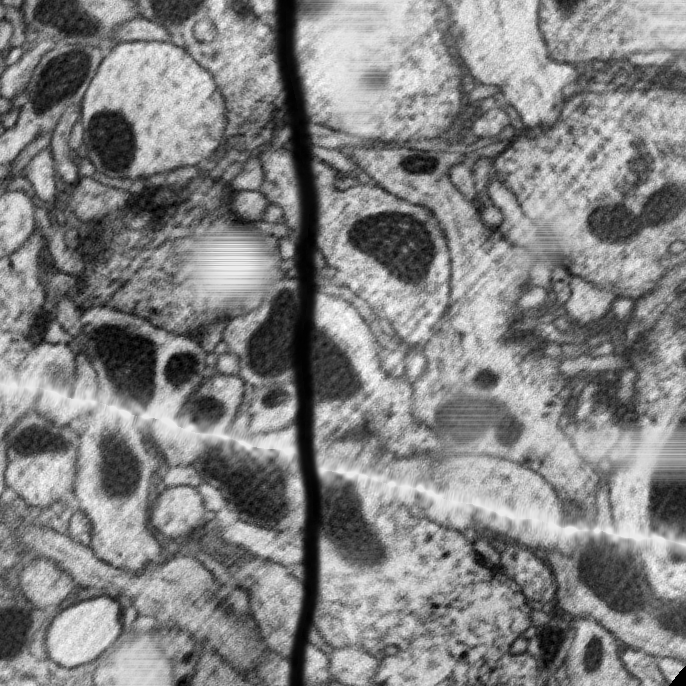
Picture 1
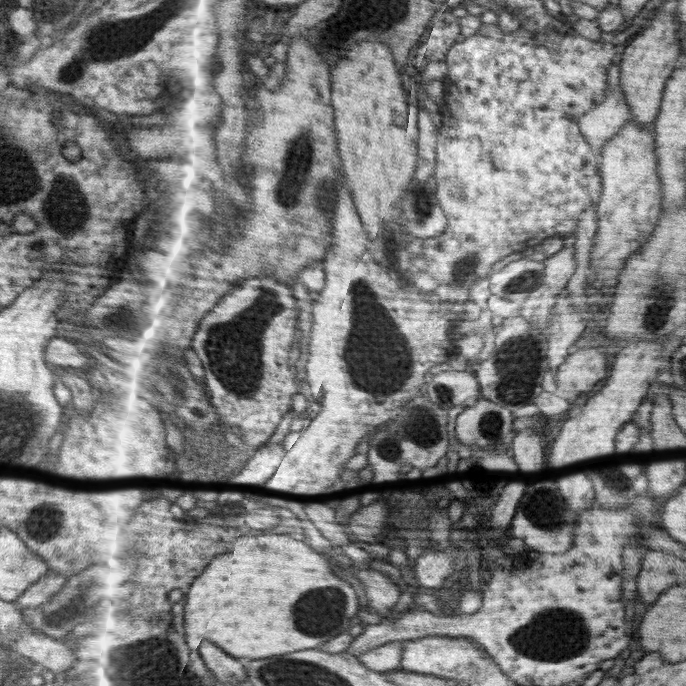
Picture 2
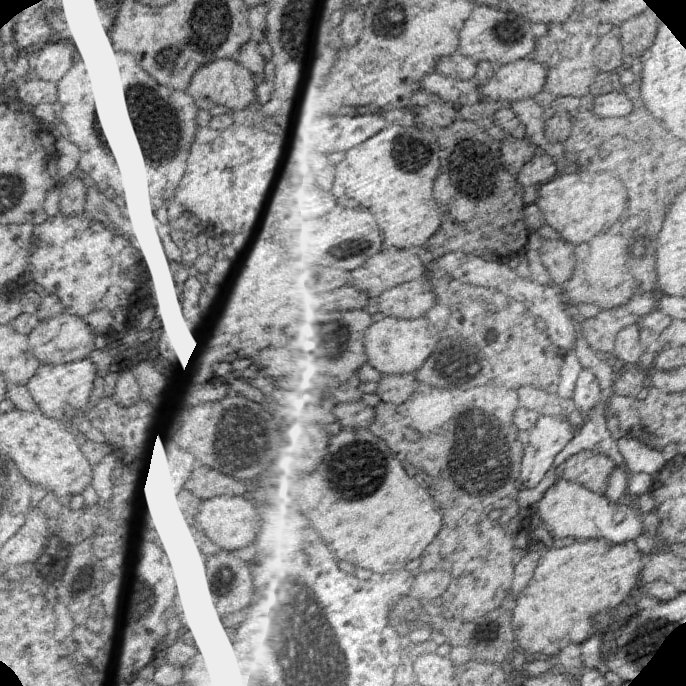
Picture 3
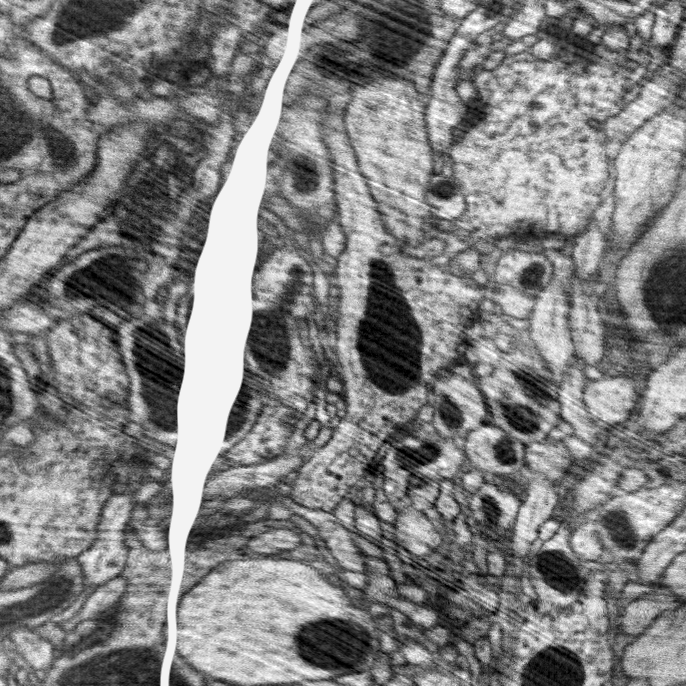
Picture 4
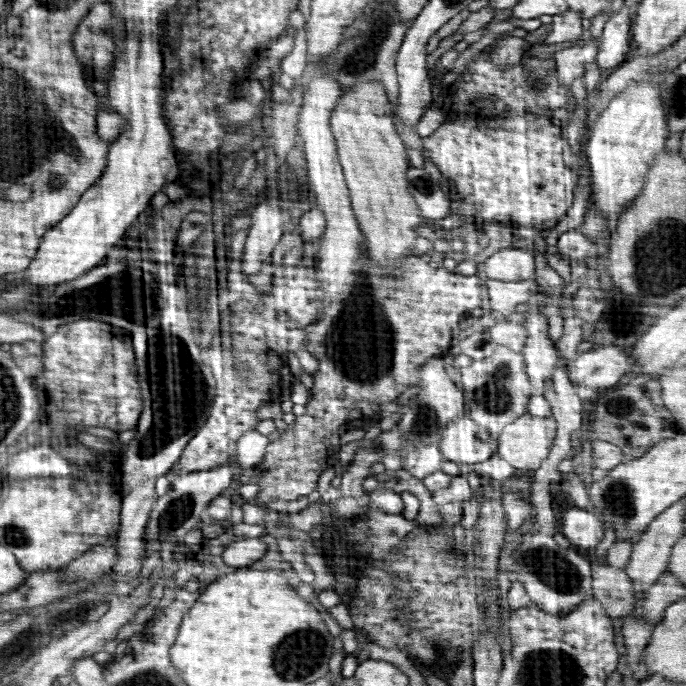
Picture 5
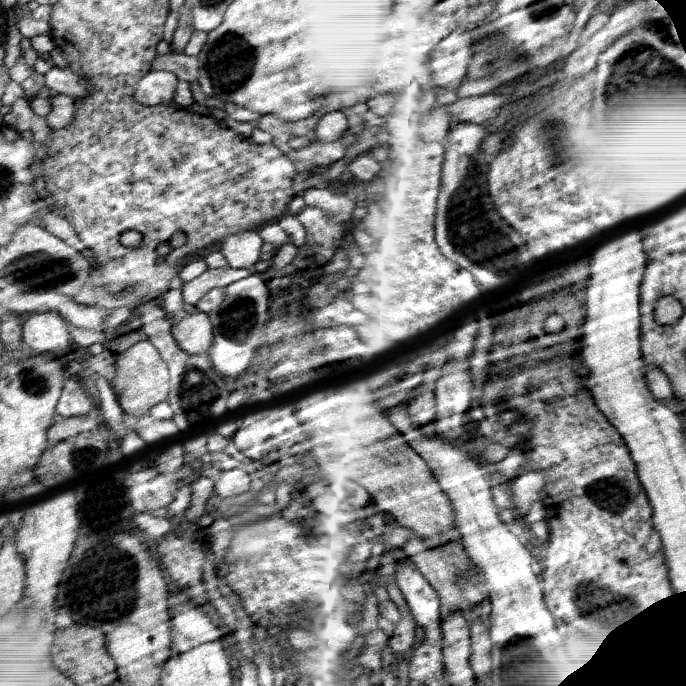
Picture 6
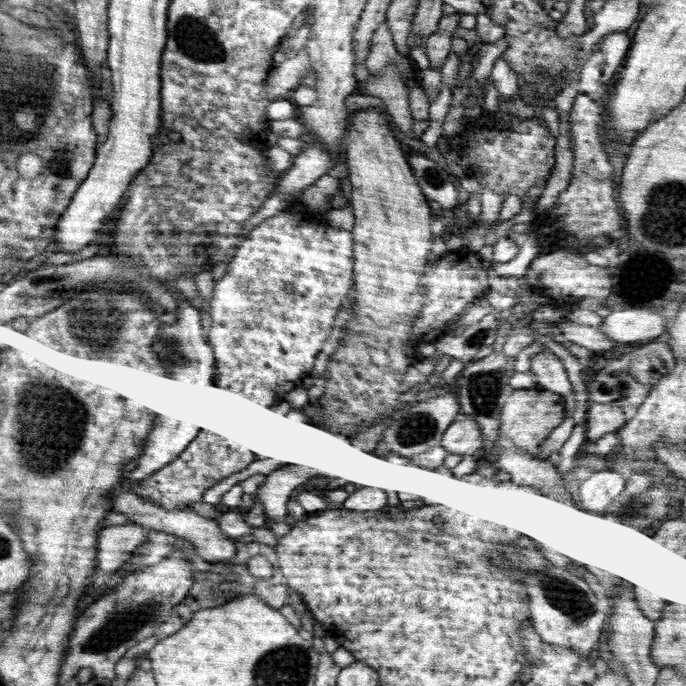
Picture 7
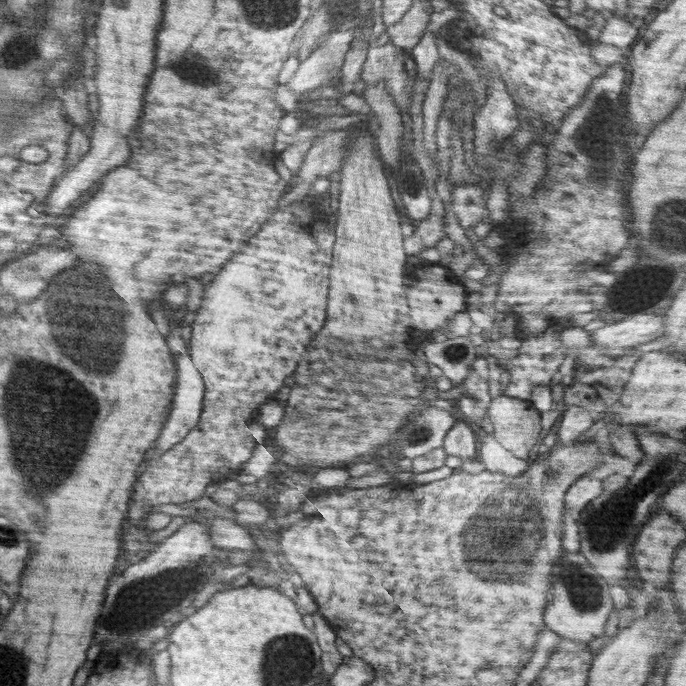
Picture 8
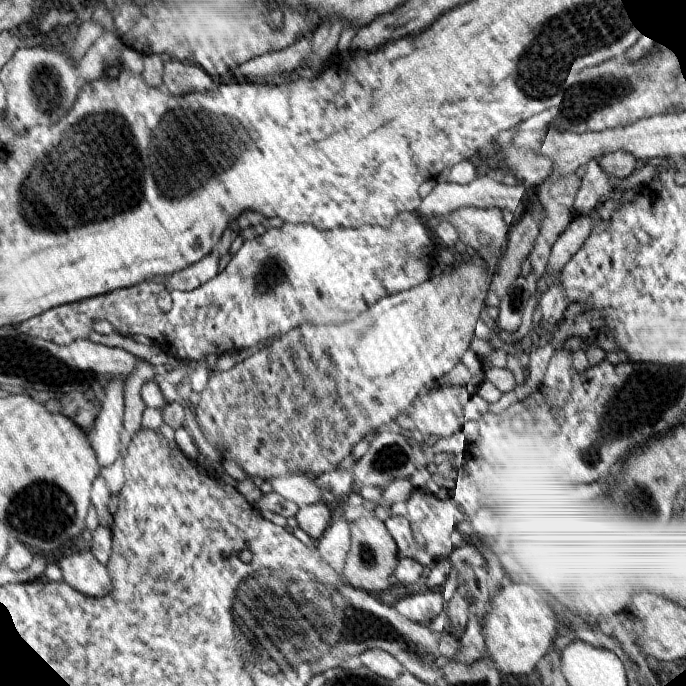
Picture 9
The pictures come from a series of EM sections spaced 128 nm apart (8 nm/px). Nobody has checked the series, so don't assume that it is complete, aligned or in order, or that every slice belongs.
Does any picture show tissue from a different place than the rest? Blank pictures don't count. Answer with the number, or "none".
3

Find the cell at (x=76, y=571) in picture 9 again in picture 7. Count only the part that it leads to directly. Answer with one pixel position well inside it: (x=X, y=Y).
(x=355, y=679)

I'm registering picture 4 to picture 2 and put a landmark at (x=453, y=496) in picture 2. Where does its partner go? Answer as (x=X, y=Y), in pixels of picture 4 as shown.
(x=470, y=543)

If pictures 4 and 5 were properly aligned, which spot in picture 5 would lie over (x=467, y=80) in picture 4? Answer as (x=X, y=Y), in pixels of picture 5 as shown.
(x=429, y=68)

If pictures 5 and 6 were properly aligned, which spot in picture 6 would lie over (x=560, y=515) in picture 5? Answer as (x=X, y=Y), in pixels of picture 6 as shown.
(x=72, y=323)

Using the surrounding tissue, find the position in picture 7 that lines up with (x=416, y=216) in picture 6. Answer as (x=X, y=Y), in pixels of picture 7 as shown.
(x=211, y=445)

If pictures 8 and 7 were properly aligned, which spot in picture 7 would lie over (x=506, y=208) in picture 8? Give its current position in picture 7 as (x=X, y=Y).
(x=525, y=193)

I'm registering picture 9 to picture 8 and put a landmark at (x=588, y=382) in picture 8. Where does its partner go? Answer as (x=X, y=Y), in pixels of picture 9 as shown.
(x=468, y=565)

